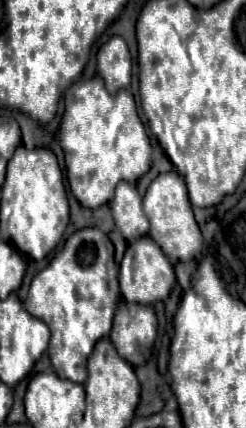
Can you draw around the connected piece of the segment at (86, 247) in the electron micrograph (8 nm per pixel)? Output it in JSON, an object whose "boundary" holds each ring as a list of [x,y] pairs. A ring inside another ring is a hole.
{"boundary":[[[83,228],[77,230],[75,234],[71,234],[63,246],[63,250],[49,262],[47,268],[43,268],[39,274],[35,274],[29,294],[25,298],[25,310],[29,314],[33,314],[35,318],[39,318],[41,322],[45,322],[51,330],[51,344],[49,344],[49,358],[51,364],[55,368],[55,372],[61,378],[73,380],[73,382],[85,382],[87,378],[87,358],[95,346],[95,342],[99,338],[105,338],[111,330],[111,322],[113,322],[113,312],[115,312],[115,304],[119,298],[119,282],[117,282],[117,264],[113,260],[113,244],[109,242],[109,238],[97,230],[97,228]]]}

